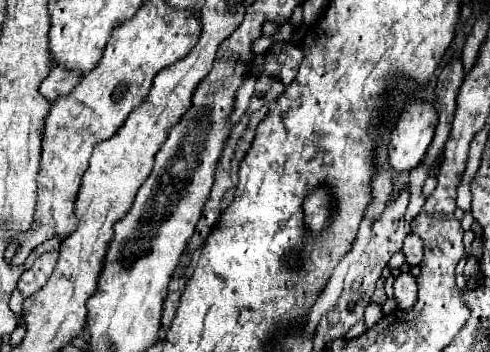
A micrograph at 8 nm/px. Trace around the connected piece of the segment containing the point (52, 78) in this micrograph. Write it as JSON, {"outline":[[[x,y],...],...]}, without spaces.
{"outline":[[[54,65],[50,75],[42,81],[40,93],[48,101],[54,101],[62,95],[68,95],[80,83],[80,79],[82,77],[78,77],[78,73],[66,73],[66,69],[62,69],[62,65]]]}

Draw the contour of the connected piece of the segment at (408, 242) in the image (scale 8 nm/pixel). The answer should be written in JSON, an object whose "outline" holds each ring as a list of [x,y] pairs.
{"outline":[[[408,235],[404,239],[404,247],[402,247],[404,255],[406,255],[406,263],[410,265],[418,265],[422,261],[422,255],[424,255],[424,243],[418,235]]]}

